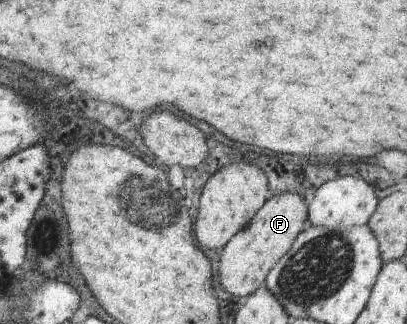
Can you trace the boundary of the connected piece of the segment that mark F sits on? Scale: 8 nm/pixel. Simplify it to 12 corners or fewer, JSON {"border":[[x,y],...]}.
{"border":[[280,193],[223,247],[219,281],[237,299],[310,223],[304,195]]}

